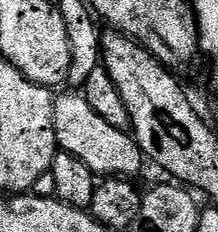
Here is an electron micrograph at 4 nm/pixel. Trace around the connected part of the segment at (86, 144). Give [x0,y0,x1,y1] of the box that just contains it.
[52,91,146,179]

